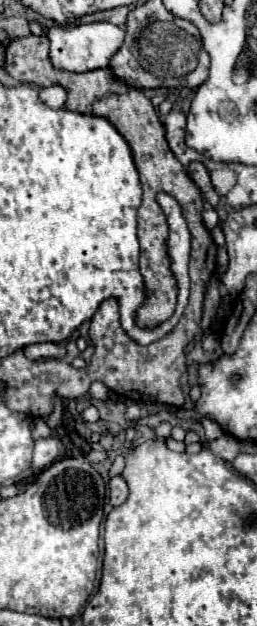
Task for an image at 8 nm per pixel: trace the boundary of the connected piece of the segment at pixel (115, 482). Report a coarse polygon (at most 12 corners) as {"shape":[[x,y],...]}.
{"shape":[[122,476],[110,478],[110,504],[120,506],[128,496]]}

